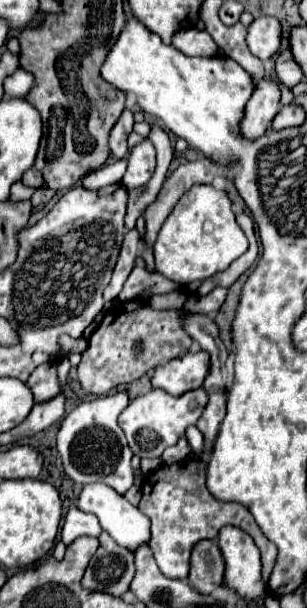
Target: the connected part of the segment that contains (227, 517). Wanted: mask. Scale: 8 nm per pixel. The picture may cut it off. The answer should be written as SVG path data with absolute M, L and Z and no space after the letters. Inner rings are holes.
M185 459L181 463L163 465L157 471L143 477L139 511L151 521L151 549L155 561L165 577L187 579L189 573L189 555L197 541L217 539L217 533L225 525L235 525L253 537L255 545L261 551L263 559L263 579L267 583L269 573L275 563L277 547L263 535L263 531L253 521L253 515L241 503L223 503L217 501L205 487L205 461Z

